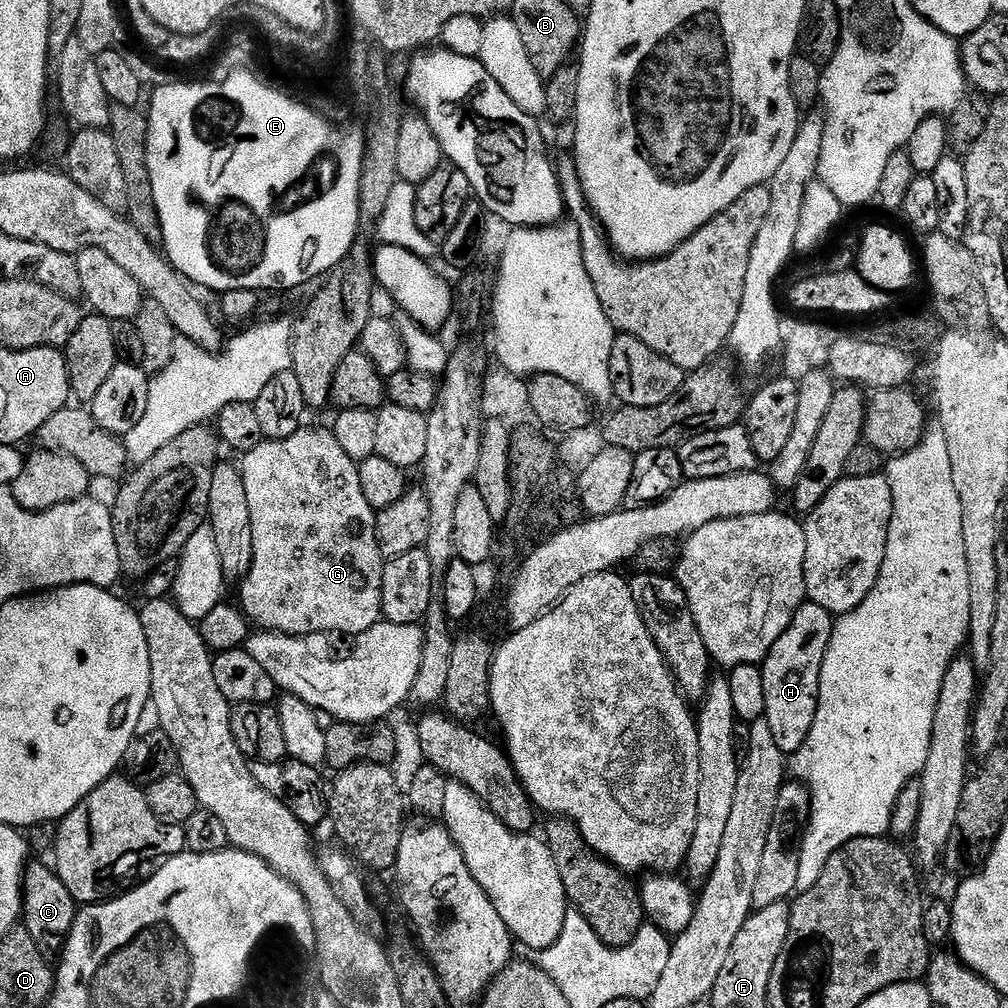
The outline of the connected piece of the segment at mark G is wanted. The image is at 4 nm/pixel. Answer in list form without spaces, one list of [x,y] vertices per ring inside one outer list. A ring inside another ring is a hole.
[[[301,426],[297,432],[290,434],[290,438],[282,438],[281,440],[265,440],[258,446],[254,446],[254,450],[243,453],[242,460],[244,464],[239,465],[242,478],[246,482],[246,502],[250,502],[250,522],[254,530],[254,562],[250,566],[250,570],[245,574],[243,580],[239,581],[238,588],[240,588],[240,600],[238,599],[239,607],[242,609],[245,616],[257,629],[267,630],[270,632],[285,632],[287,636],[309,636],[310,634],[318,634],[319,632],[330,632],[342,636],[357,636],[359,632],[370,630],[370,626],[381,623],[382,613],[380,607],[382,606],[382,574],[384,573],[384,566],[386,557],[380,553],[378,546],[378,538],[376,537],[376,513],[377,509],[370,506],[370,502],[366,502],[366,494],[362,494],[362,482],[360,481],[360,469],[357,461],[350,458],[350,454],[346,454],[346,450],[342,450],[342,446],[338,446],[338,438],[327,427],[325,428],[308,428],[308,426]]]

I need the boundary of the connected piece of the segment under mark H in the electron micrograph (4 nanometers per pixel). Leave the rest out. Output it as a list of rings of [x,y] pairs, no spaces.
[[[806,602],[796,611],[782,638],[774,642],[762,665],[765,680],[763,719],[770,722],[774,742],[778,745],[778,750],[785,754],[796,752],[802,746],[802,742],[806,742],[810,726],[814,726],[822,662],[830,646],[833,623],[833,613],[827,612],[822,606]]]

